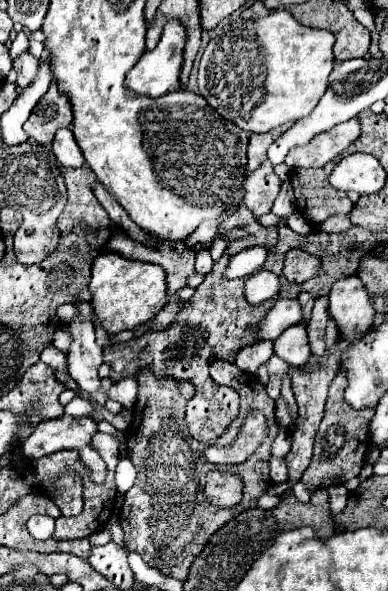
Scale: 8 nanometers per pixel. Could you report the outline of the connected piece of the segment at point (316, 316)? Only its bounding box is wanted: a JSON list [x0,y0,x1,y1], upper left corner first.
[306,296,338,356]

